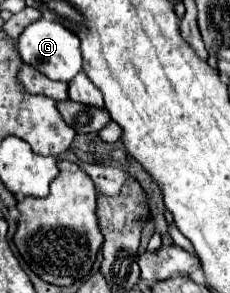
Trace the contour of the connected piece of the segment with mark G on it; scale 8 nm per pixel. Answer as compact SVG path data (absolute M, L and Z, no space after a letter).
M39 18L25 28L25 32L17 40L17 50L25 64L33 66L35 70L39 70L41 74L53 80L69 82L81 72L81 66L83 66L79 38L67 28L63 28L59 22L49 22L45 18Z

